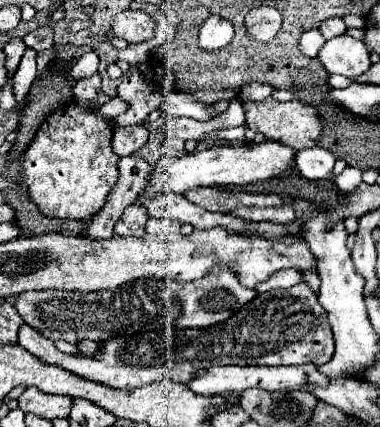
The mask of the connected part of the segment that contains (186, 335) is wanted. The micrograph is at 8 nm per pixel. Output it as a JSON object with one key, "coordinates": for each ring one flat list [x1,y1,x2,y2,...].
{"coordinates":[[297,284,289,290,271,290,251,300,237,316,215,328,189,328,189,330,161,330,137,336,117,336,99,344,95,356,67,356,55,348,35,328,23,324,19,330,19,346,29,350,43,364,59,366,81,378,105,384,109,388,141,388,159,380,183,382,191,380,195,368,209,366,299,366,299,364,325,364,333,356,333,332,323,320,323,306,309,284]]}

